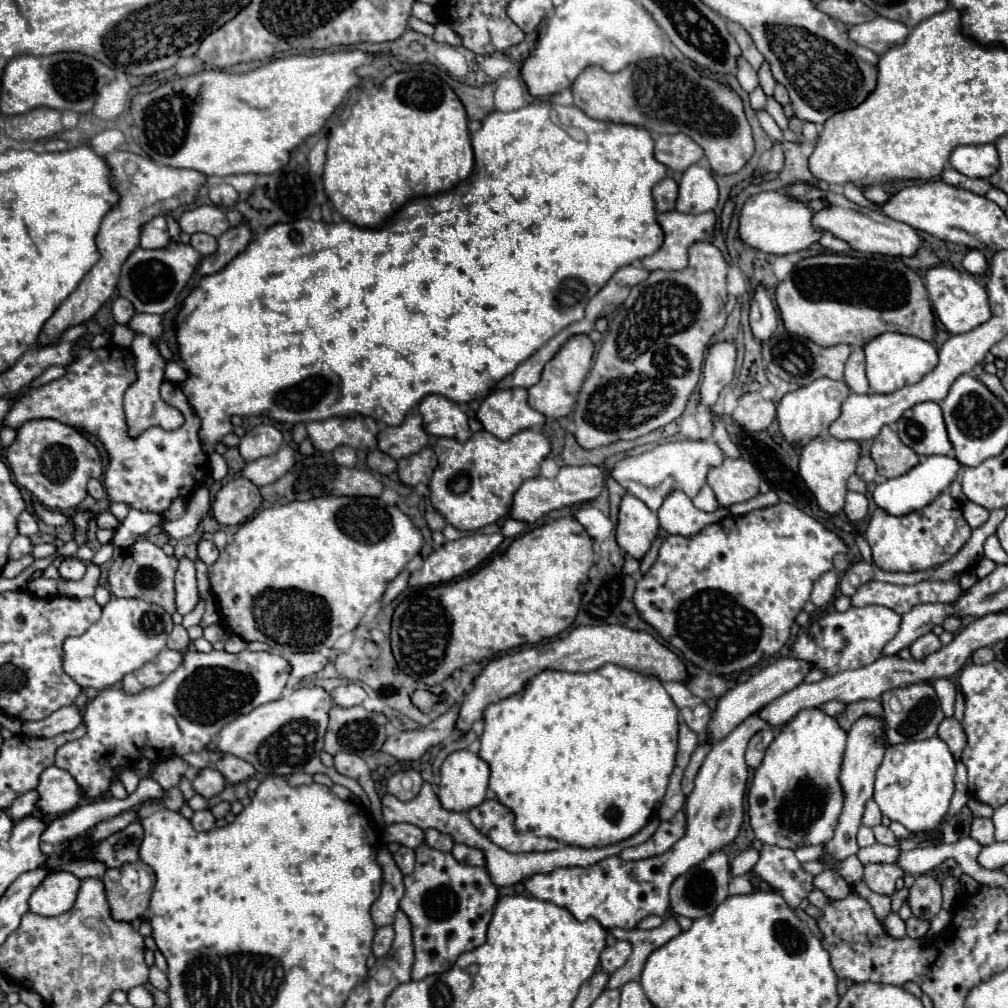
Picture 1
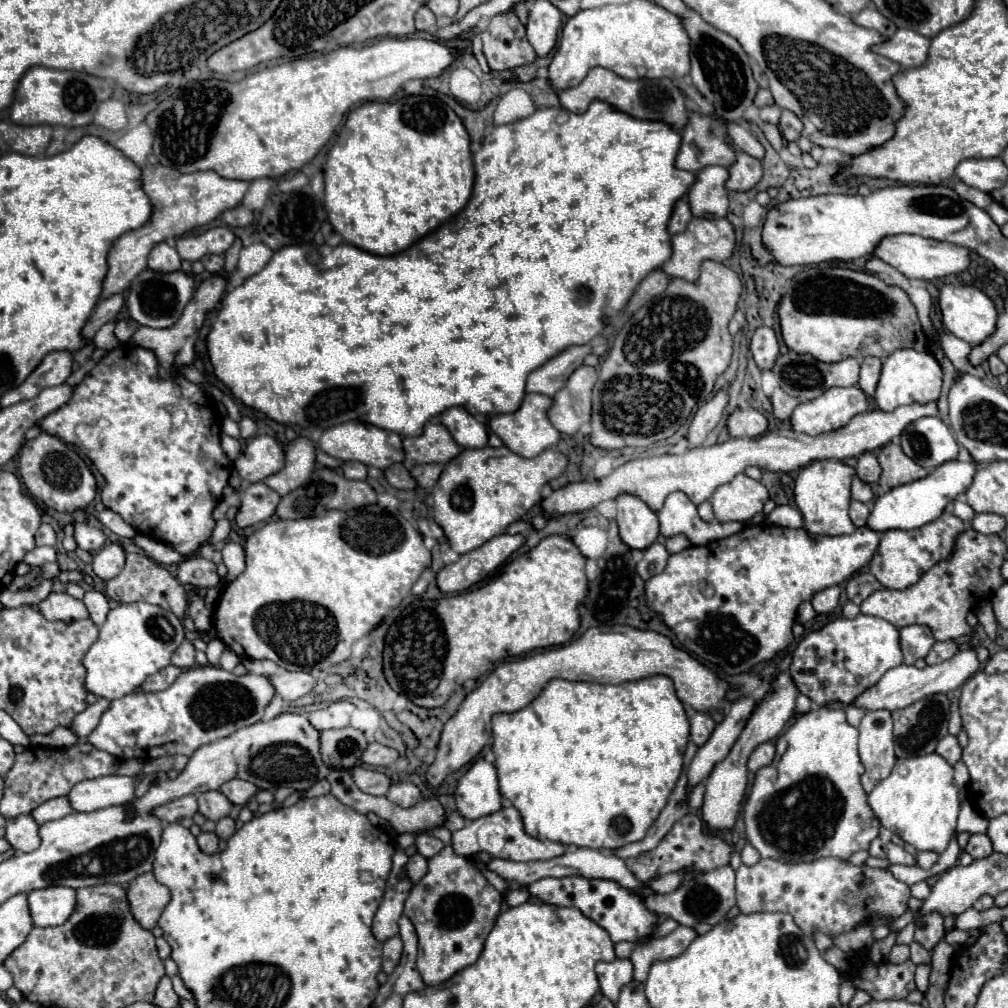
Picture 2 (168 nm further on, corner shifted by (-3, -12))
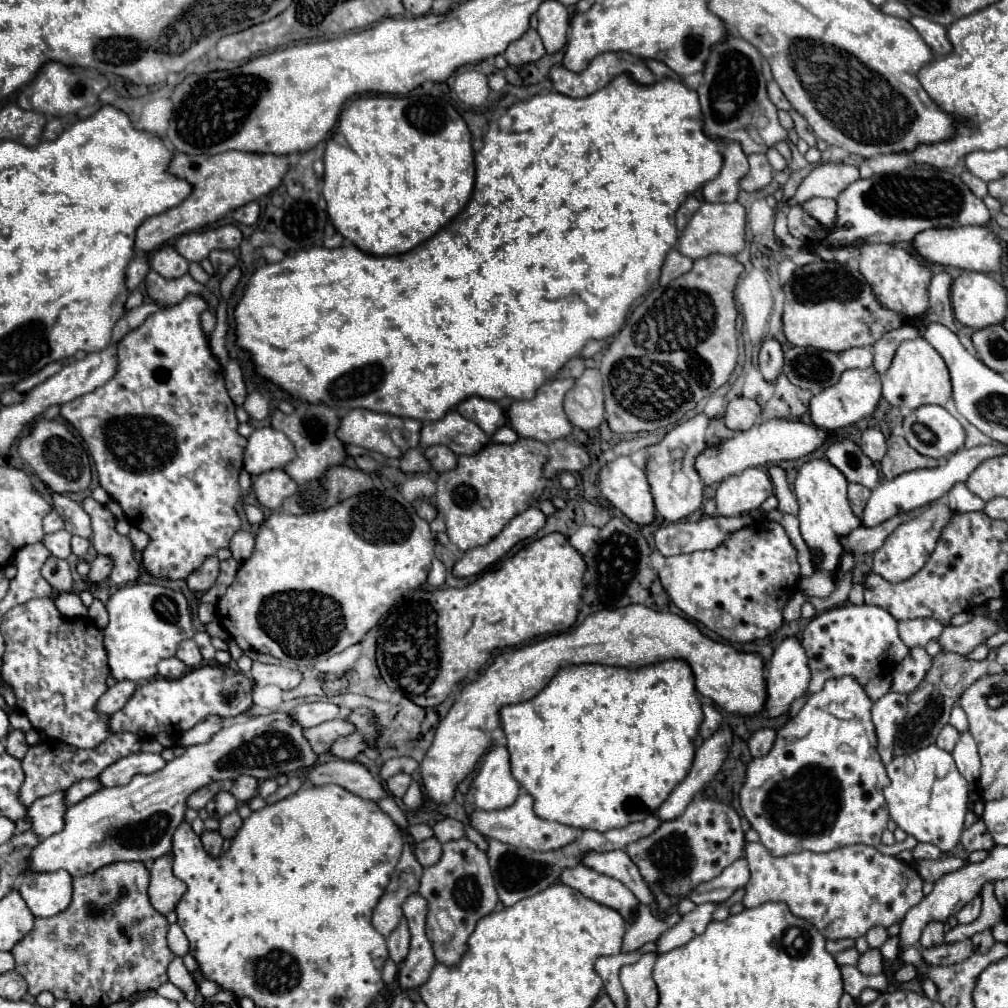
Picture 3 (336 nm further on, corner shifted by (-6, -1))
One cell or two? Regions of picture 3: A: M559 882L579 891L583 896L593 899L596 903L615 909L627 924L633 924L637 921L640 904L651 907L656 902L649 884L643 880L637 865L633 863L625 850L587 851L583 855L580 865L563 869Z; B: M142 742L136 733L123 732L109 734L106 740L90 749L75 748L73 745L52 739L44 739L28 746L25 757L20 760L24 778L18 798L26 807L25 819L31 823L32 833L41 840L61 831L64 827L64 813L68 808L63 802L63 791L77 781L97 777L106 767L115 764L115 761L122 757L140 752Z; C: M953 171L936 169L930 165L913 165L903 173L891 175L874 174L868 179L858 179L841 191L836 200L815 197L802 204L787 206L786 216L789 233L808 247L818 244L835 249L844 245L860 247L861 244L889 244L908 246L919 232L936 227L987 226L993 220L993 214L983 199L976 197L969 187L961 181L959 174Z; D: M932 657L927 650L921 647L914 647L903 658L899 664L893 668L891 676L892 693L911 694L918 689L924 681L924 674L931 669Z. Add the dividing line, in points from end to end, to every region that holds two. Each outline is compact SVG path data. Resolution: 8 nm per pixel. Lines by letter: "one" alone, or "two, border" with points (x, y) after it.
A: two, border (581, 864), (620, 880), (640, 903)
B: two, border (62, 792), (59, 790), (41, 796), (26, 808)
C: two, border (836, 200), (833, 223), (829, 228), (826, 228), (816, 220), (802, 206), (803, 203)
D: one

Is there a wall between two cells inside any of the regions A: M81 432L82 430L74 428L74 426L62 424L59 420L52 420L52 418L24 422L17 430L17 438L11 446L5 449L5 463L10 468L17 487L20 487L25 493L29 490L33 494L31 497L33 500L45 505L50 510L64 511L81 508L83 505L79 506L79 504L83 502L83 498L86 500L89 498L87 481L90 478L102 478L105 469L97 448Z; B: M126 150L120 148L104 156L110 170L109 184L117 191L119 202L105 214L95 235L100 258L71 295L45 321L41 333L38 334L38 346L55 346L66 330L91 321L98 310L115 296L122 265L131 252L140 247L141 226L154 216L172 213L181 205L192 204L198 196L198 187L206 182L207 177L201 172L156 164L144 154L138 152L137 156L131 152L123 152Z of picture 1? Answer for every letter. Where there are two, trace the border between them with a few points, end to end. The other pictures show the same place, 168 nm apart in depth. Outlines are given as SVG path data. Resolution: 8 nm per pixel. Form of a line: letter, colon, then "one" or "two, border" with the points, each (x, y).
A: one
B: one

